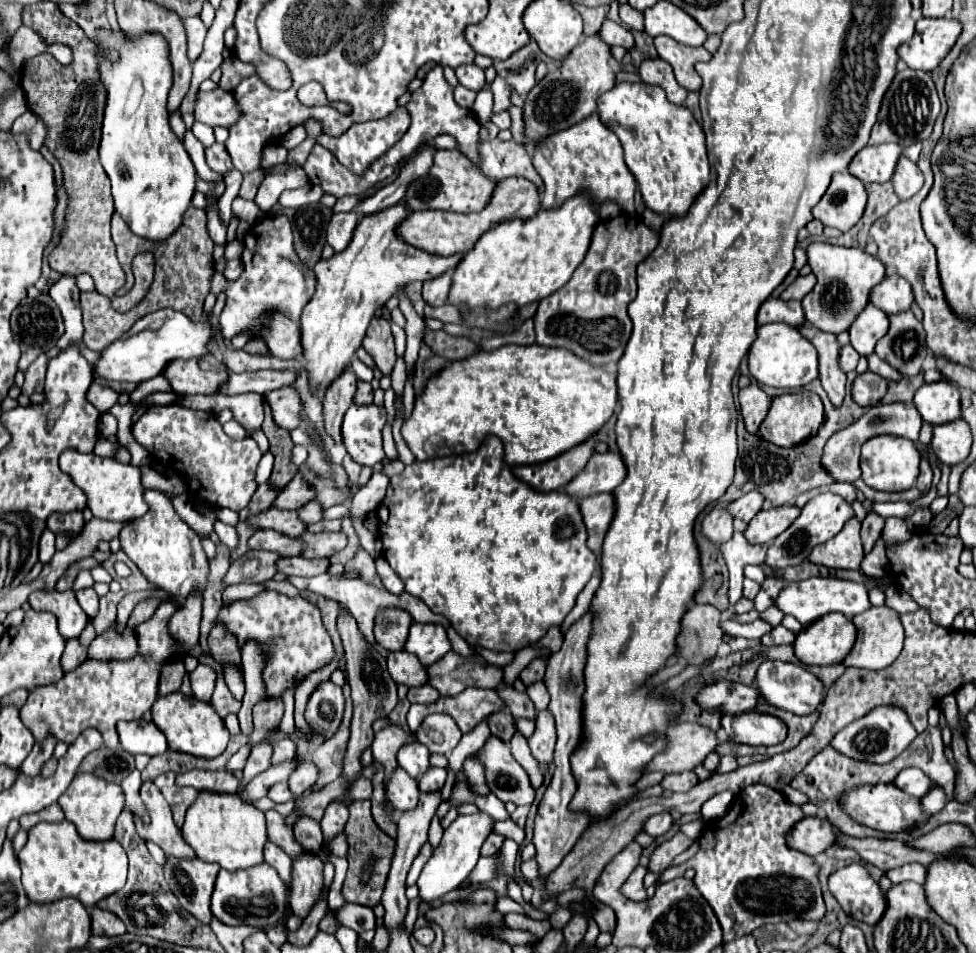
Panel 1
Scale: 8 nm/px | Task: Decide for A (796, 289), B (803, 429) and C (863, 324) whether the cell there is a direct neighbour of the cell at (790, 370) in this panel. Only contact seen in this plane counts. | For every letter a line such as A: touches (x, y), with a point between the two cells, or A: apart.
A: apart
B: touches (794, 391)
C: apart

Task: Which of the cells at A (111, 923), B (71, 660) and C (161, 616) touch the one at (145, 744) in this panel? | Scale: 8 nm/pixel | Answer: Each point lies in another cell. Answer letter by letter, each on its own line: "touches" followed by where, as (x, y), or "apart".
A: apart
B: apart
C: touches (116, 724)

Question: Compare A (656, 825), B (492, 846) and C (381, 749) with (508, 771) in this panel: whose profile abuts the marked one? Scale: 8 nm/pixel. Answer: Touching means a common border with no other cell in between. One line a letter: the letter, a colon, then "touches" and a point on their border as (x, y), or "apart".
A: apart
B: apart
C: apart

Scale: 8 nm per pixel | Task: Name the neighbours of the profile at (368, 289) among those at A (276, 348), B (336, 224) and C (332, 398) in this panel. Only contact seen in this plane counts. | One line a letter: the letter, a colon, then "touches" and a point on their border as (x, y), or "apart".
A: touches (300, 340)
B: touches (351, 238)
C: touches (337, 375)

